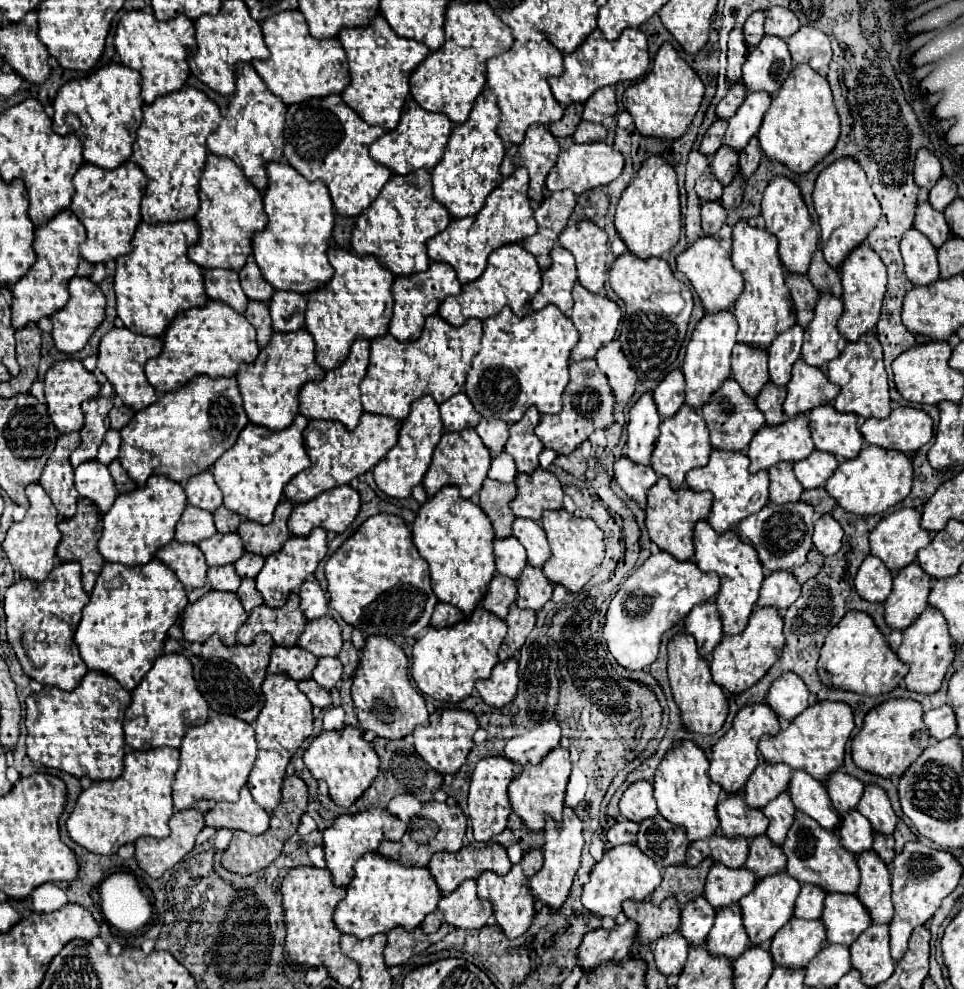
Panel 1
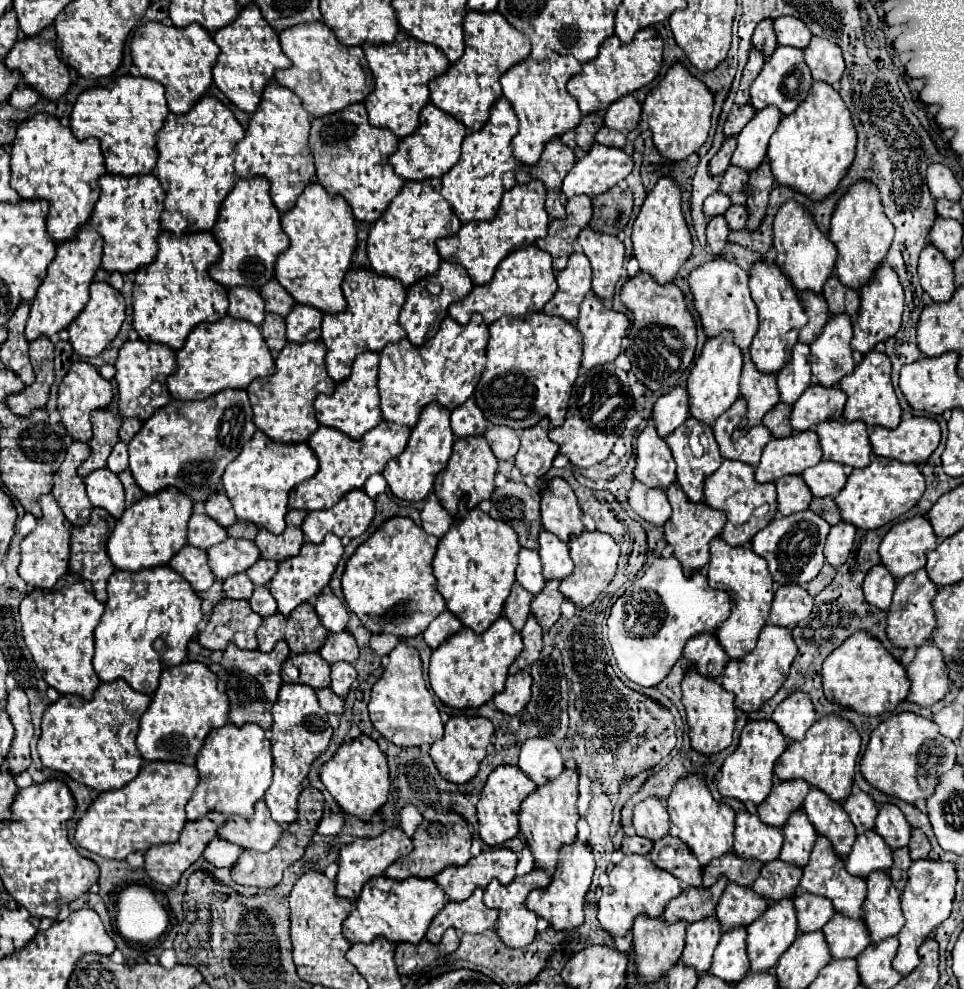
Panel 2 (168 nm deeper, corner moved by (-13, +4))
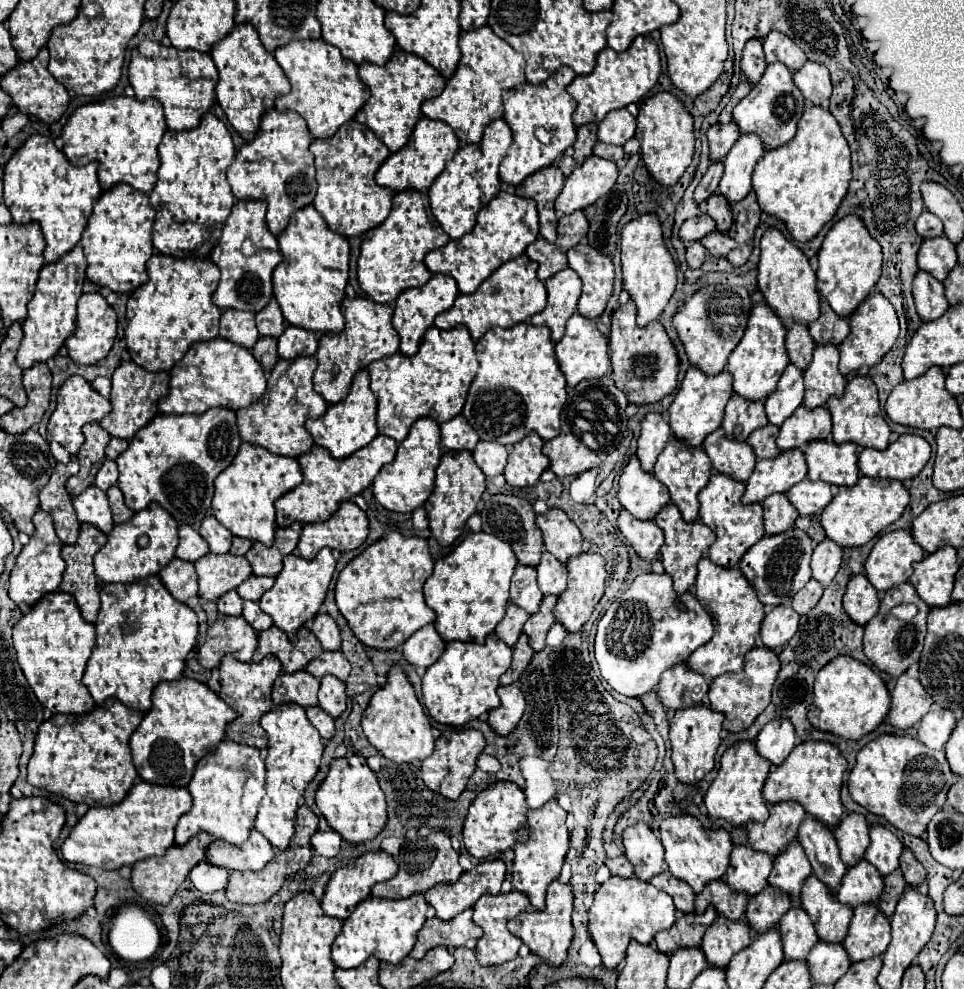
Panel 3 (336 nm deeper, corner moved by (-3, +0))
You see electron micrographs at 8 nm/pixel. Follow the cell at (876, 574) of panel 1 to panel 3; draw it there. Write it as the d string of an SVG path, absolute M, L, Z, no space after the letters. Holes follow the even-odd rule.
M864 574L854 576L848 582L844 594L844 610L850 616L850 620L854 620L854 624L866 626L870 618L878 612L878 606L880 606L878 592L874 590L874 586L868 584L866 576Z

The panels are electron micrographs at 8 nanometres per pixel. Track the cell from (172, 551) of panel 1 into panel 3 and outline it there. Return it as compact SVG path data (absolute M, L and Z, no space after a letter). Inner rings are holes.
M174 558L158 576L166 590L178 598L178 602L186 602L198 594L198 576L194 576L194 566L190 562Z

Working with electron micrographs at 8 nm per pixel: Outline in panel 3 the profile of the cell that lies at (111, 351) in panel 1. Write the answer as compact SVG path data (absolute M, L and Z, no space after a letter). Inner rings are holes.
M122 362L112 376L112 394L110 404L112 412L104 416L100 426L114 438L132 440L140 428L144 428L156 414L158 414L158 400L168 394L168 380L166 372L148 372L134 362Z

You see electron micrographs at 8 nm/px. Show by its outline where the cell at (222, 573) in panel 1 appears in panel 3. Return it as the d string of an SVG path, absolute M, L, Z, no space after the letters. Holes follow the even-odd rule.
M226 592L226 596L222 596L222 600L218 600L218 610L226 616L240 616L242 614L242 598L238 596L238 592Z

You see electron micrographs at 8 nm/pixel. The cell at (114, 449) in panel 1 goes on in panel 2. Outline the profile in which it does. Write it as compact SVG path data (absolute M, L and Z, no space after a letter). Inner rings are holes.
M120 440L120 442L114 446L114 450L112 450L106 466L108 466L112 472L116 472L116 474L120 474L122 470L128 468L128 444L126 444L126 442Z

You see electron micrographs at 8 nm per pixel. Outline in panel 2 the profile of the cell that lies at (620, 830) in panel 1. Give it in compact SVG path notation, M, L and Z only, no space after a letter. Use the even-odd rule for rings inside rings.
M634 834L634 836L624 836L624 840L622 840L622 852L624 854L634 854L634 852L638 852L638 854L648 854L650 852L650 848L652 848L652 840L648 840L648 838L644 838L644 836L638 836L638 834Z

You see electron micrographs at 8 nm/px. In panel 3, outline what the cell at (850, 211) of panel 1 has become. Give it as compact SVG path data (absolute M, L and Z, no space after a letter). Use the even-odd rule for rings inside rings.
M848 216L834 224L818 252L818 270L816 270L818 294L824 300L828 300L832 310L838 316L848 318L866 300L866 296L870 296L880 278L880 272L882 272L882 248L872 236L868 236L862 220L858 220L858 216Z

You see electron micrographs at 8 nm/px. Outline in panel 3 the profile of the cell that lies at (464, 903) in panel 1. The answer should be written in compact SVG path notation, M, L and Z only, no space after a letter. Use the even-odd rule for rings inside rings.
M466 910L448 922L432 918L432 920L426 920L422 930L418 932L418 940L410 956L420 960L428 950L436 946L458 948L458 946L466 946L468 940L478 940L480 936L482 936L482 928L478 928L472 922L472 910Z

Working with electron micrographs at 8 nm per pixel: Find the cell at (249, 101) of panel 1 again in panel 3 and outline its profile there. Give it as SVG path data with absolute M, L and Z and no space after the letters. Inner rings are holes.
M270 110L264 114L256 138L238 150L228 168L228 182L236 200L264 200L268 204L266 222L274 236L282 234L296 210L314 202L318 184L314 178L314 158L308 150L310 144L312 136L302 116Z

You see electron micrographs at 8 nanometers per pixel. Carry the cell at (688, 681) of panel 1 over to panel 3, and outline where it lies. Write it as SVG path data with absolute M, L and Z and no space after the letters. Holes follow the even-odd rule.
M708 706L686 708L686 712L676 712L670 724L670 742L672 742L672 762L674 776L682 784L698 784L716 764L716 750L720 746L722 732L722 714L712 712Z

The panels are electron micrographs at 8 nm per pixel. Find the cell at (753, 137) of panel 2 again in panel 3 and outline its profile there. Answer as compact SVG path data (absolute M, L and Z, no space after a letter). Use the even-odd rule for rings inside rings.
M740 136L734 148L724 158L724 176L718 186L718 194L736 204L748 196L752 190L752 170L762 158L764 148L758 136Z

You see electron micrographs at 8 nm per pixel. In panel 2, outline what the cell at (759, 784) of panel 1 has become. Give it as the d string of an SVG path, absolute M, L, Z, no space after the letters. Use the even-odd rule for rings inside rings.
M776 780L772 786L772 792L768 794L768 800L764 800L758 806L758 816L764 820L764 824L776 824L778 828L784 826L788 816L802 806L804 796L808 794L808 782L806 780Z

